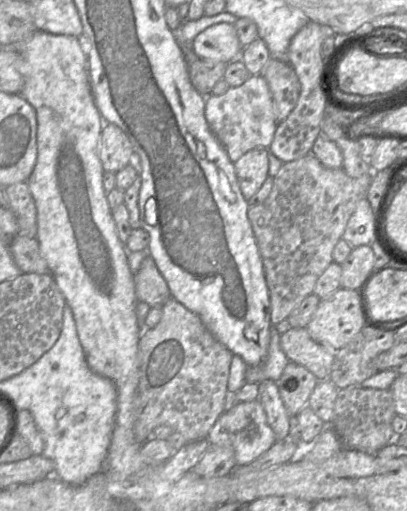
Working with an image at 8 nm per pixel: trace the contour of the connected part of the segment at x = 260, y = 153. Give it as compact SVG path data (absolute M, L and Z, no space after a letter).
M256 147L234 162L239 188L245 200L249 200L268 177L268 149Z

